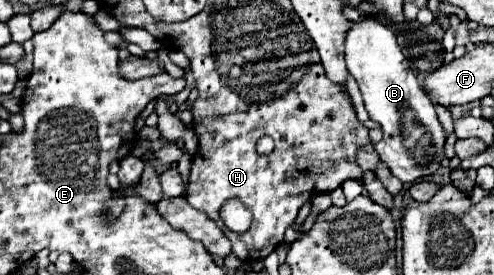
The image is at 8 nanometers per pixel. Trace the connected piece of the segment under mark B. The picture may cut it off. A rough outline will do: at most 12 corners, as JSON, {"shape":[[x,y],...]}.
{"shape":[[350,23],[344,53],[374,145],[402,183],[432,175],[446,133],[392,27]]}

